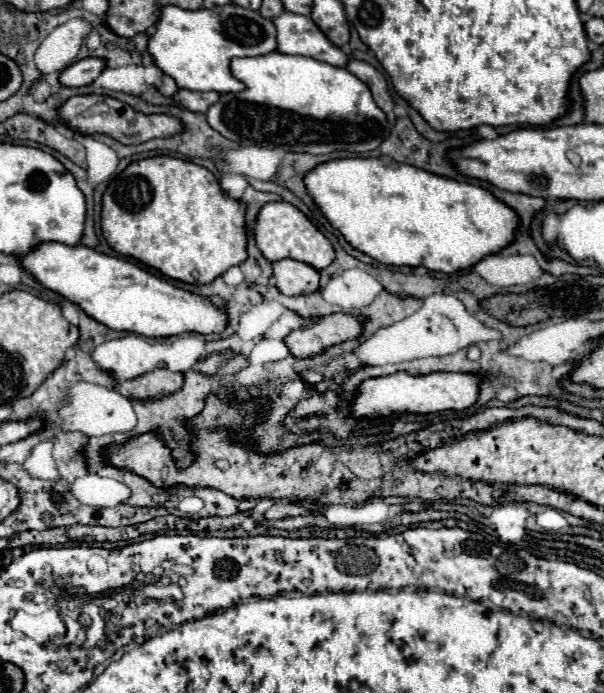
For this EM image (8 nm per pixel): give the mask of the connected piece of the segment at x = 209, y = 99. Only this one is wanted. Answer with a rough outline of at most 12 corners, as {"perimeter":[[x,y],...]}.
{"perimeter":[[180,89],[174,97],[190,111],[206,113],[220,93]]}

